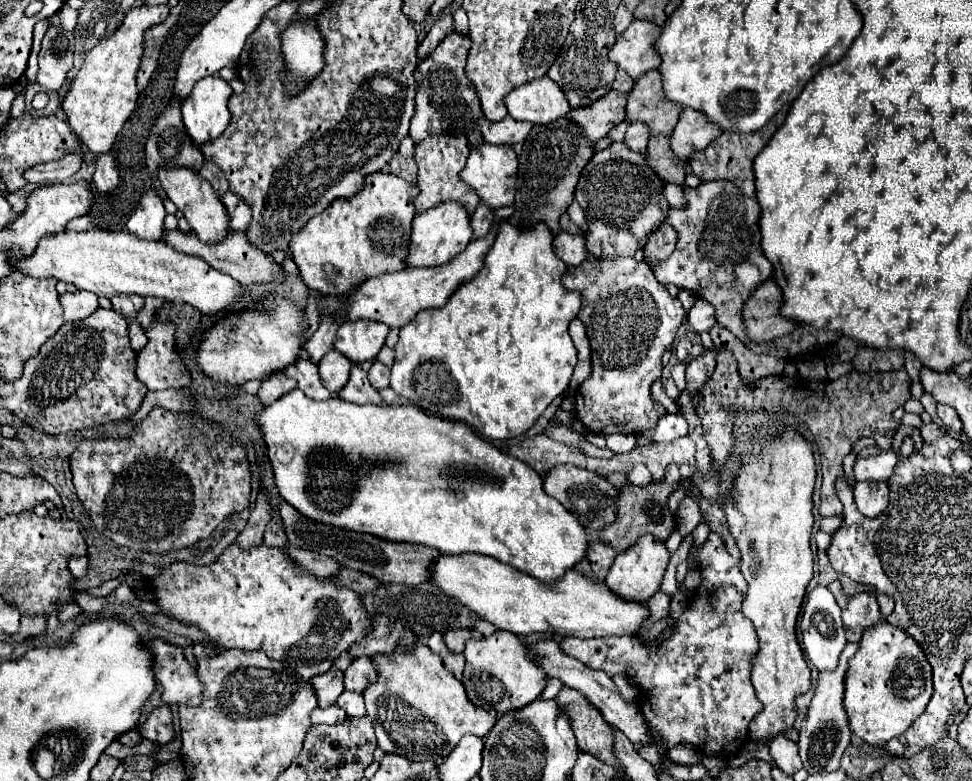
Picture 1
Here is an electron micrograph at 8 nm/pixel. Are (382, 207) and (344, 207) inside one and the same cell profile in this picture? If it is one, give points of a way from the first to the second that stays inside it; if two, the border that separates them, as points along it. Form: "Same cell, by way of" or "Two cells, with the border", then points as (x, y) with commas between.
Same cell, by way of (352, 212)

